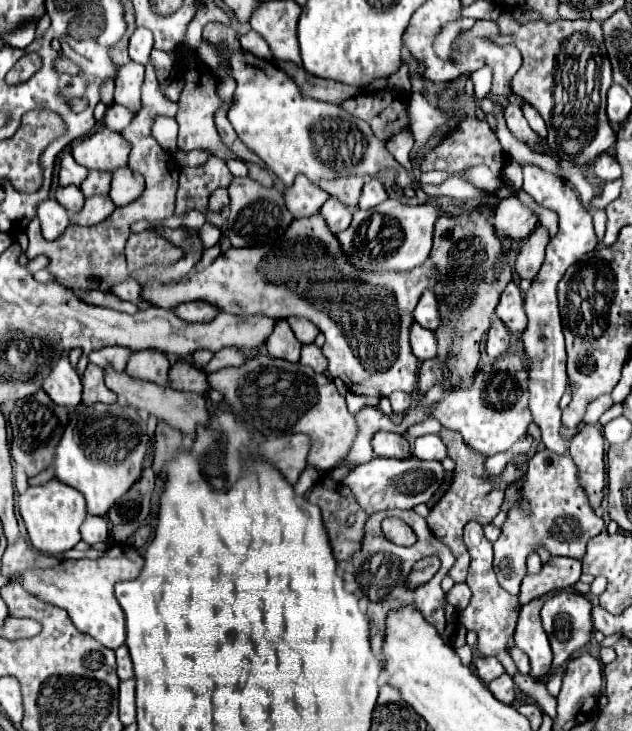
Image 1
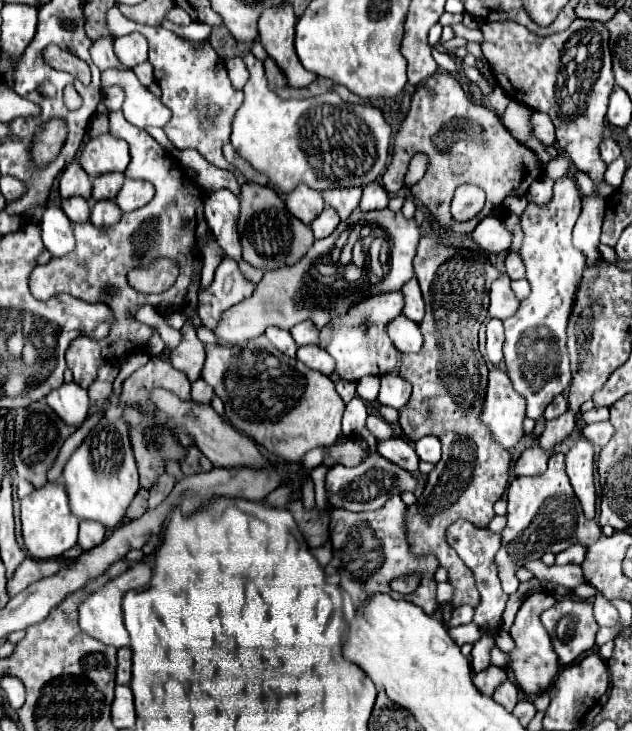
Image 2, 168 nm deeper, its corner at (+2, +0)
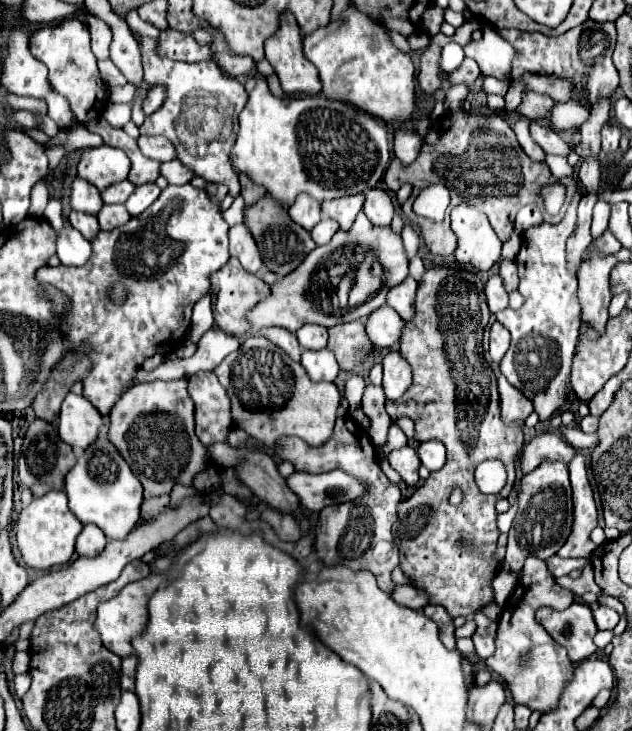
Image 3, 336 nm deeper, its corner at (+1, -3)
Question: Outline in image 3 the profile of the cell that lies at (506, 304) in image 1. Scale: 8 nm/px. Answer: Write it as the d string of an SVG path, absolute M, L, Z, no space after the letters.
M495 274L487 280L485 296L487 296L487 304L489 304L491 314L497 314L509 306L509 294L507 294L507 290L503 286L503 278L499 278L499 274Z

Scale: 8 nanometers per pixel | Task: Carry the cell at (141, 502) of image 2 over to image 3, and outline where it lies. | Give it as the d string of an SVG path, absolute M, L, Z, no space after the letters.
M169 494L163 496L155 496L155 498L147 498L141 504L141 520L151 520L153 516L157 516L165 506L169 504Z

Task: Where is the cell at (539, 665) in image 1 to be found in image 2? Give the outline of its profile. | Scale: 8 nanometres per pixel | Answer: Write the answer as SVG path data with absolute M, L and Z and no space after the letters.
M546 589L528 595L522 601L522 605L520 605L520 609L516 613L516 619L514 619L512 627L510 627L510 637L514 639L514 649L508 653L508 669L514 673L514 679L516 679L518 687L528 697L544 693L552 685L552 681L554 681L554 677L556 677L556 673L560 669L558 655L556 655L554 647L552 647L550 635L548 635L548 631L544 629L544 625L540 621L540 613L544 609L552 607L554 603L556 603L554 593L546 591Z

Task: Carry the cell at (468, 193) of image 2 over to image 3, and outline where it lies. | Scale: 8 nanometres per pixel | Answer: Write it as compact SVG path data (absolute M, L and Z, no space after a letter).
M464 202L451 211L450 218L451 228L459 238L455 260L475 270L489 270L499 260L503 242L489 226L487 216Z

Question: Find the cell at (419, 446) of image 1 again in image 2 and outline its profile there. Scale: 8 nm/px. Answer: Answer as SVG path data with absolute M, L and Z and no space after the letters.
M422 437L414 443L414 449L422 461L438 463L440 461L440 441L436 437Z

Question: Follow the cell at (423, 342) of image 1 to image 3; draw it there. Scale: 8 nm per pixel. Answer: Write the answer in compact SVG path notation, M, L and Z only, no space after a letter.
M381 306L367 320L367 334L377 348L393 348L399 344L403 334L403 318L389 306Z

